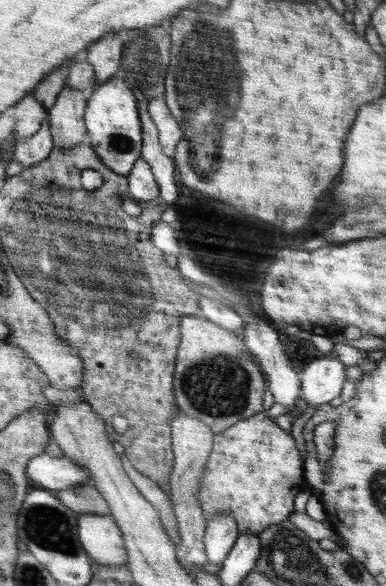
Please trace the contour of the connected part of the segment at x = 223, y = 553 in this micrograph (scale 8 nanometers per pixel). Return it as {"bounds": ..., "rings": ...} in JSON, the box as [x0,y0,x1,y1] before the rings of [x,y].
{"bounds":[203,512,238,563],"rings":[[[231,512],[217,514],[205,522],[203,541],[208,562],[222,563],[238,538],[238,525]]]}

